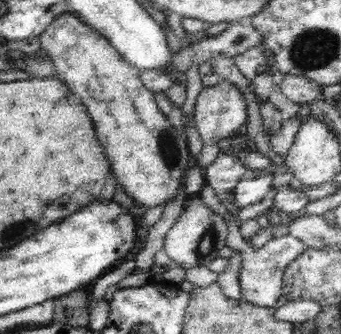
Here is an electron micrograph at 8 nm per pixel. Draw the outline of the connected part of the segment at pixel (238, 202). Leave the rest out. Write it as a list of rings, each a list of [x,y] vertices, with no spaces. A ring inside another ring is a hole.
[[[248,170],[234,186],[233,203],[239,208],[260,202],[272,190],[273,174],[271,172],[256,172]]]

